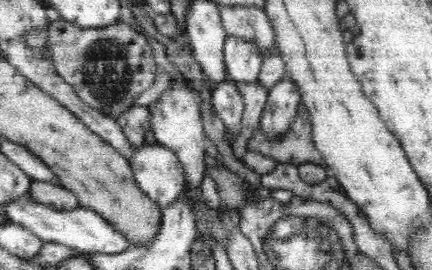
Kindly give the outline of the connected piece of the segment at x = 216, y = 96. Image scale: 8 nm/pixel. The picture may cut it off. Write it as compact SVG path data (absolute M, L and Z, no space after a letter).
M230 80L223 81L213 91L212 104L215 115L225 123L226 131L237 136L242 129L245 102L236 88L236 83Z

